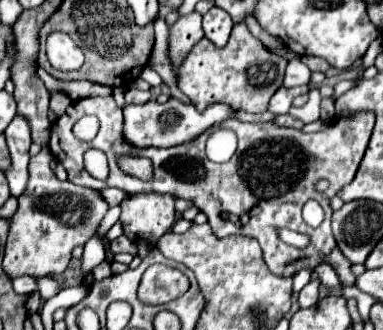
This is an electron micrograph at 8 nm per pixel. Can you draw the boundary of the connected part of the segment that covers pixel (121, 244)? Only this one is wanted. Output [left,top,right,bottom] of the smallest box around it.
[111,236,137,256]

